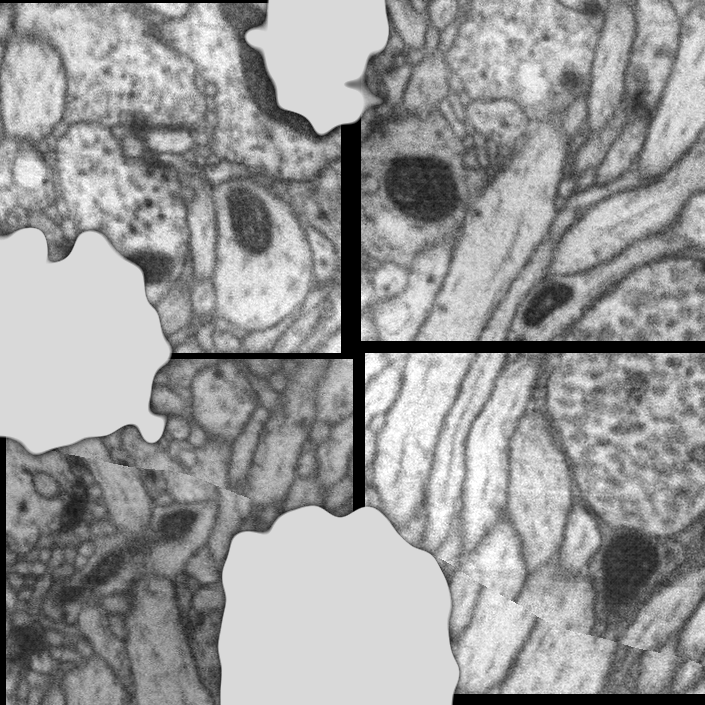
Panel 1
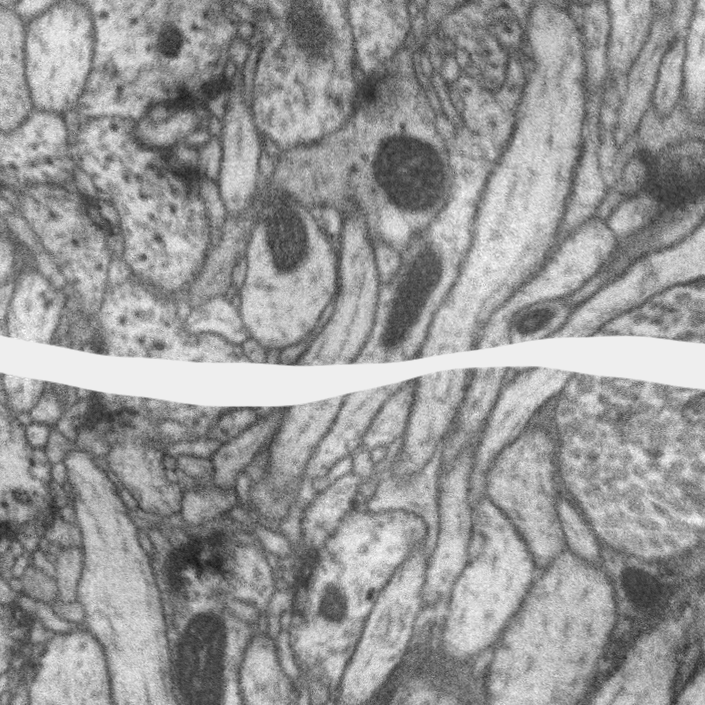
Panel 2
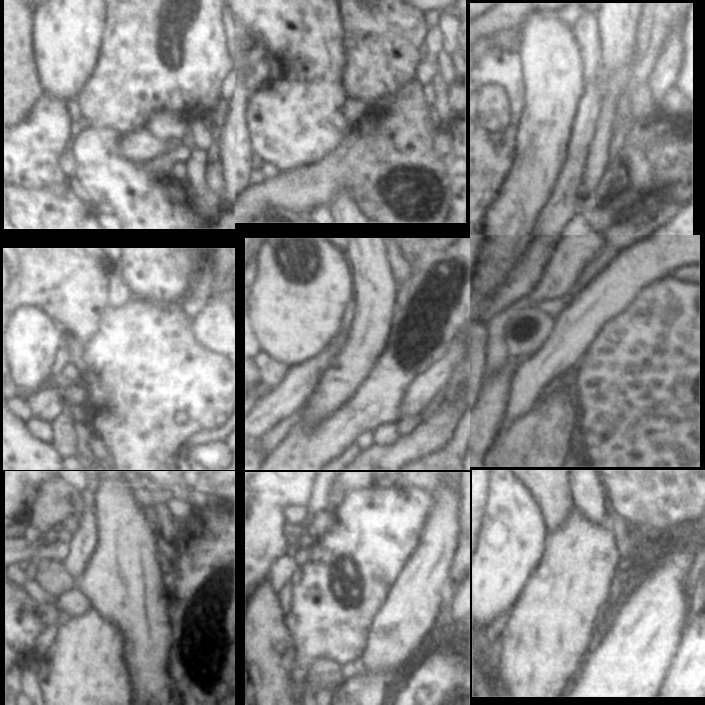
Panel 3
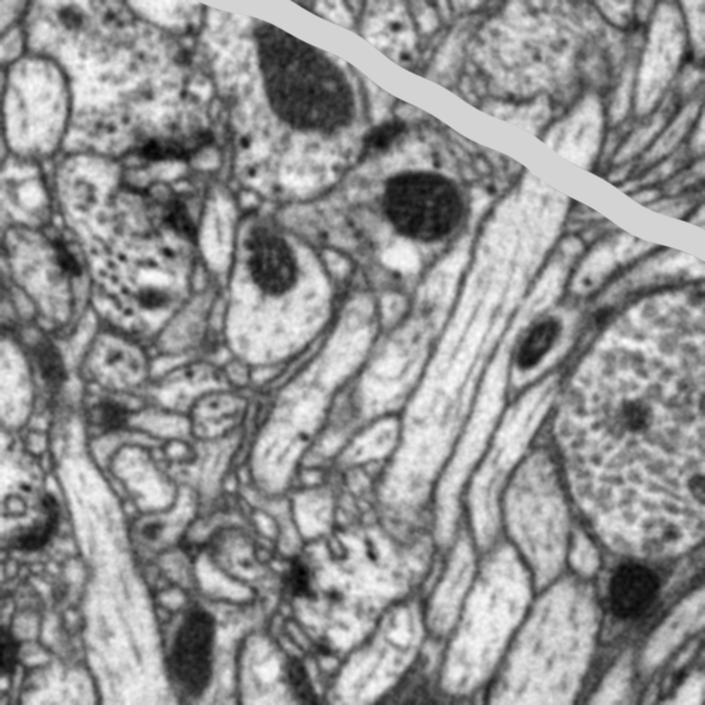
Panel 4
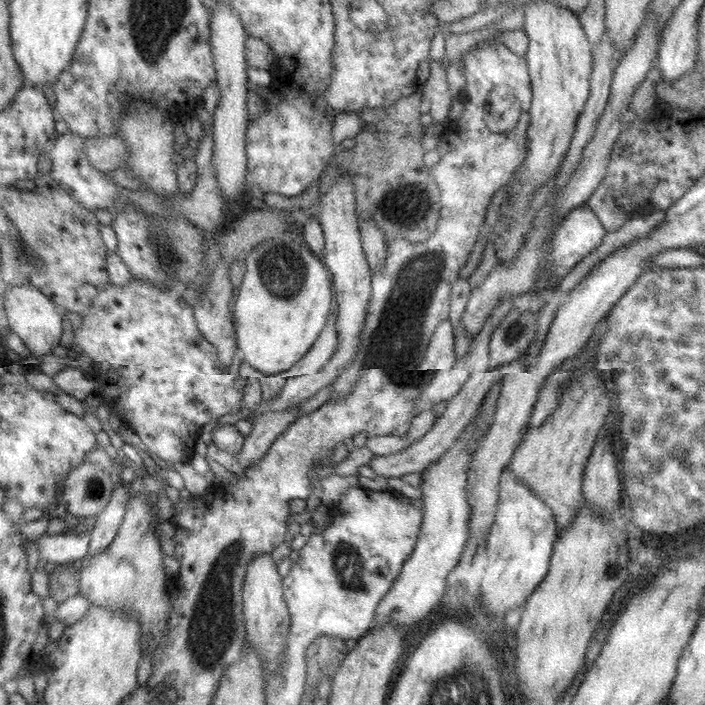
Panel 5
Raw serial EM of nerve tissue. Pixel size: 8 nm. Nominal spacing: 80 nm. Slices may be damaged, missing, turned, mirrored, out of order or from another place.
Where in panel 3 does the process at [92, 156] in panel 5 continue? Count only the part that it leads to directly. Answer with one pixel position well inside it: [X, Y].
[139, 145]

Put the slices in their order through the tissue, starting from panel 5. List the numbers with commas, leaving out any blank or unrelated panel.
5, 3, 2, 4, 1

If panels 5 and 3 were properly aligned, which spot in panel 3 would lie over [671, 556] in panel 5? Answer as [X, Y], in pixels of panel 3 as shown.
[666, 539]

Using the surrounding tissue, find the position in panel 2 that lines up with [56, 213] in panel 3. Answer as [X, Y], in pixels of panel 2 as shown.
[60, 202]

